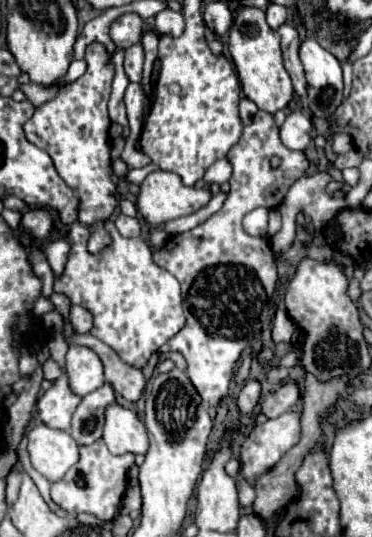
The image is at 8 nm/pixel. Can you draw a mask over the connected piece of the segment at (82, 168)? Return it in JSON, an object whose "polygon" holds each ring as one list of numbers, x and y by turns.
{"polygon":[[92,42,86,48,84,60,88,64,86,74,76,82,60,88,54,100,36,108,34,116,24,124,24,136,28,142,50,154,60,178,80,198,78,220,92,230,88,252,100,254,112,242,110,234,104,230,104,220,108,220,116,208,116,184,110,180,112,144,108,136,108,98,114,80,114,64,112,54,108,54,106,46,100,42]]}

